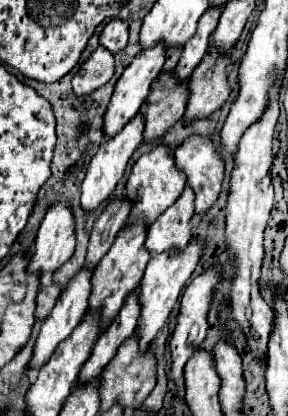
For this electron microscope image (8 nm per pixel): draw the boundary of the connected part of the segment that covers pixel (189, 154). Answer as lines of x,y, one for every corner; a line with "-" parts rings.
188,136
174,152
176,166
186,172
186,184
192,186
196,192
196,214
208,212
210,206
216,202
222,180
224,180
224,160
208,136

